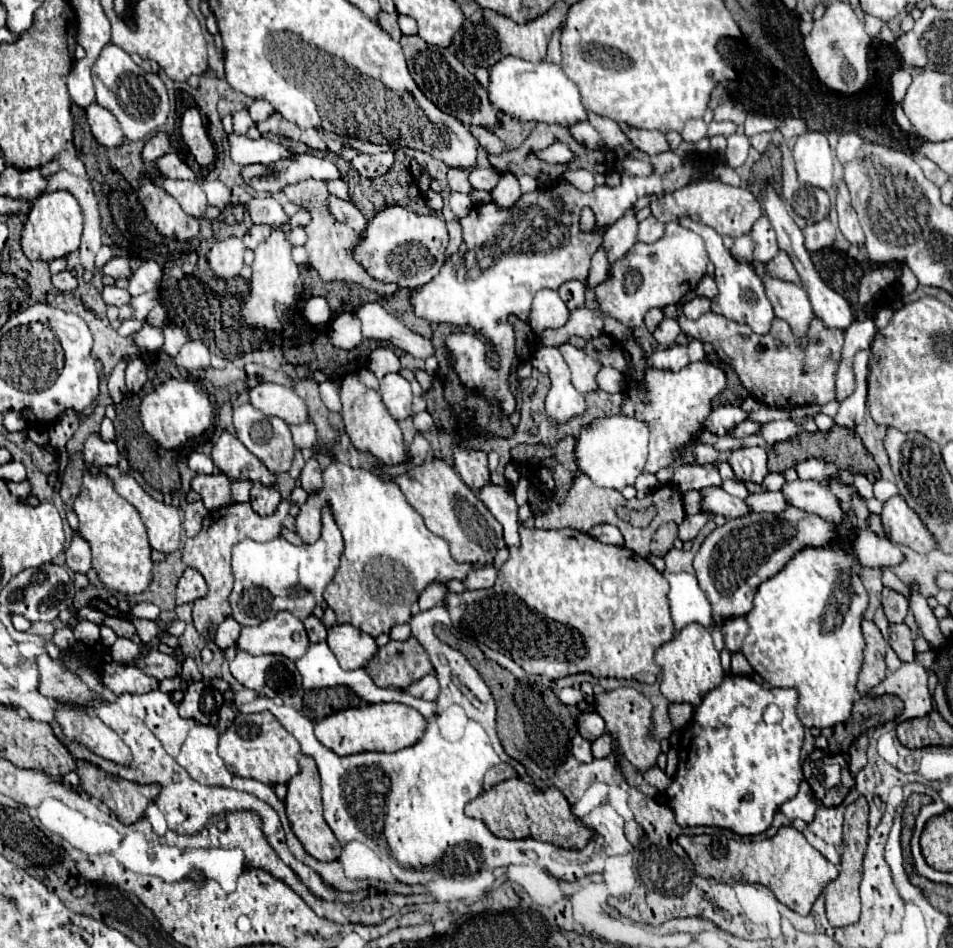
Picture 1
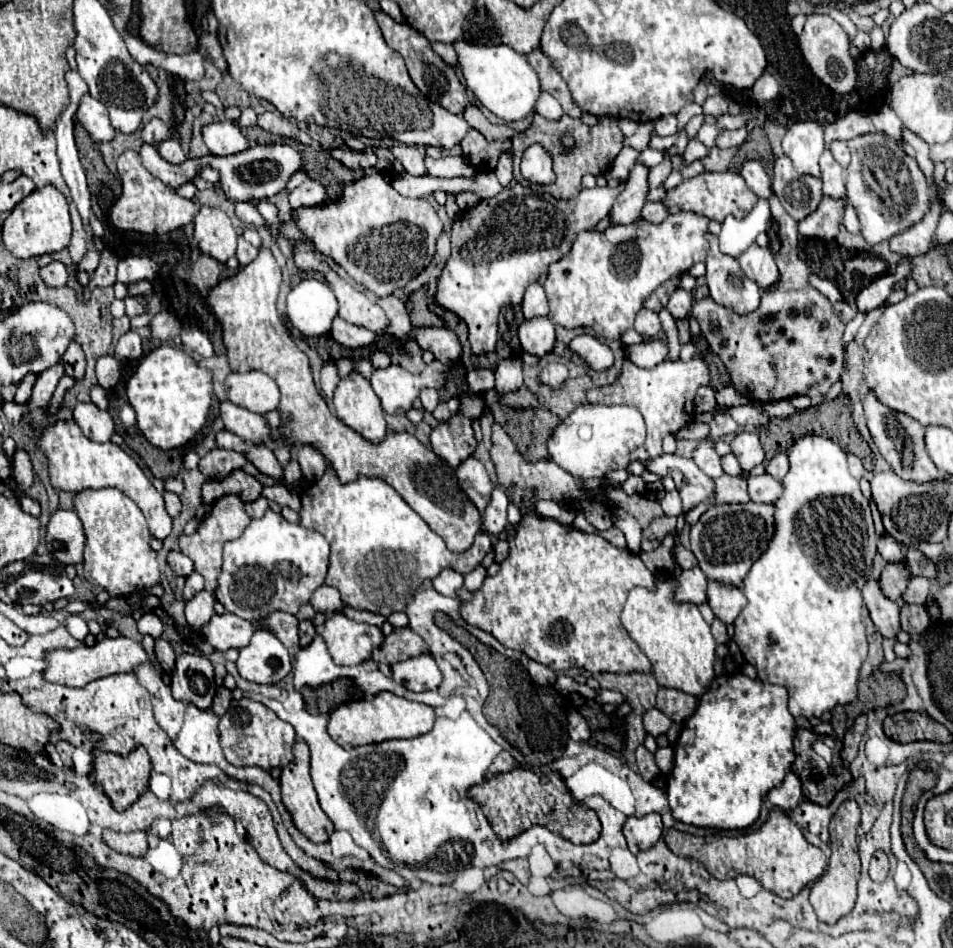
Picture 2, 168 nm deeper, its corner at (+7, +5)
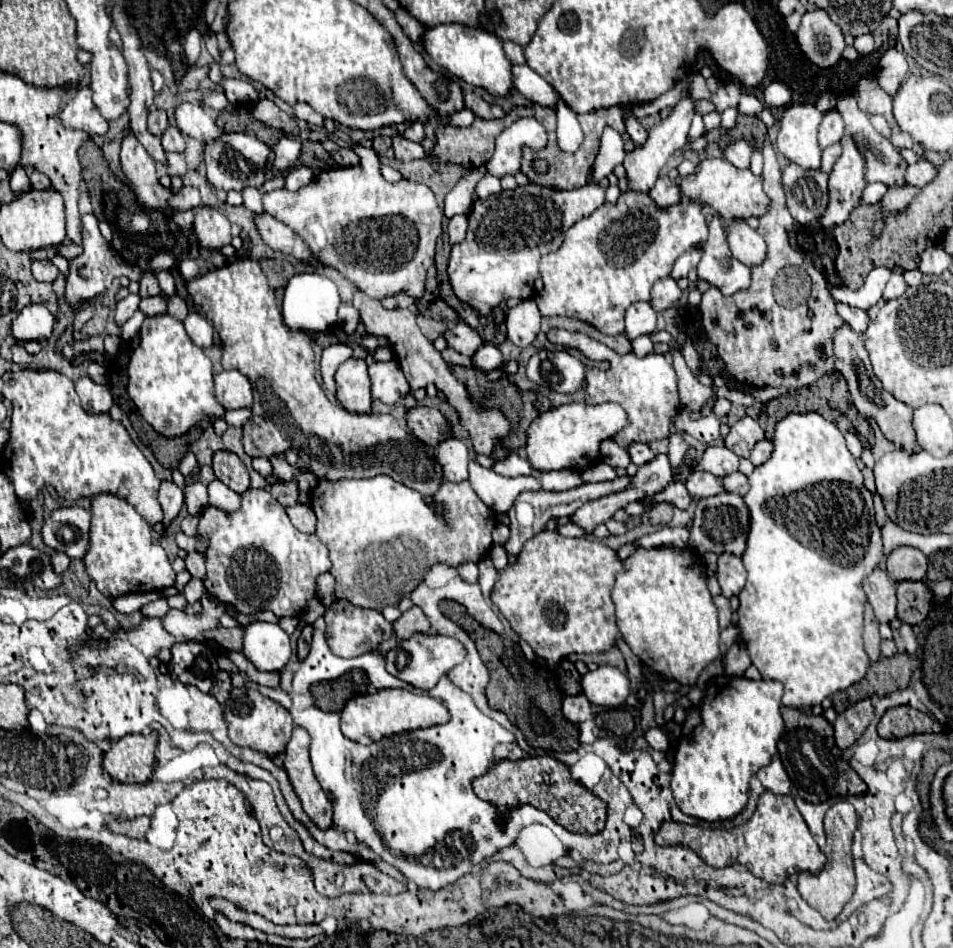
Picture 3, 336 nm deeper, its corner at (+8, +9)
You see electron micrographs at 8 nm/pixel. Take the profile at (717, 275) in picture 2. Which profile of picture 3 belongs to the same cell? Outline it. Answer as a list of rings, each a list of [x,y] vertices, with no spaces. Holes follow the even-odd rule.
[[[718,216],[708,224],[708,240],[704,244],[704,256],[698,264],[698,278],[716,286],[722,294],[734,294],[748,288],[750,268],[732,256],[726,244],[726,234]]]

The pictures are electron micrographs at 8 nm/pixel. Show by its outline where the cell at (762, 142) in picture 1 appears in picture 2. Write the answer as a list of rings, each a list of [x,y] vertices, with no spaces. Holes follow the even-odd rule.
[[[737,128],[737,130],[727,130],[717,138],[719,148],[739,148],[749,136],[747,128]]]

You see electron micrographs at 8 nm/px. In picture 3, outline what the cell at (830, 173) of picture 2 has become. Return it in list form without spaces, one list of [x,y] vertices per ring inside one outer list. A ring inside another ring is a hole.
[[[832,108],[832,110],[826,110],[824,112],[824,120],[820,124],[820,132],[818,132],[818,142],[822,148],[834,144],[834,142],[840,142],[840,138],[844,136],[844,120],[842,120],[842,114]]]

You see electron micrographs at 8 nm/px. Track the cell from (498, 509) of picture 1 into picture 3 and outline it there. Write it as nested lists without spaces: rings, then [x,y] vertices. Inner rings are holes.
[[[446,438],[436,446],[436,458],[442,466],[444,478],[460,482],[468,478],[468,448],[458,438]]]

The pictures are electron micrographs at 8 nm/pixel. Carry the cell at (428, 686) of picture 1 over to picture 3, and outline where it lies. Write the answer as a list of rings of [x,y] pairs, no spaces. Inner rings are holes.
[[[416,632],[408,640],[398,640],[396,646],[386,654],[386,670],[392,676],[396,676],[396,678],[420,688],[420,690],[430,690],[430,688],[434,688],[438,684],[438,680],[450,668],[460,664],[464,660],[464,656],[466,656],[466,648],[458,638]]]

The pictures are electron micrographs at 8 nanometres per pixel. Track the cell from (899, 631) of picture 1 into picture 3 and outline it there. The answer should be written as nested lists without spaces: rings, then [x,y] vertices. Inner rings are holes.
[[[876,568],[864,580],[864,592],[868,596],[868,602],[870,602],[878,622],[890,622],[896,618],[897,585],[880,568]]]

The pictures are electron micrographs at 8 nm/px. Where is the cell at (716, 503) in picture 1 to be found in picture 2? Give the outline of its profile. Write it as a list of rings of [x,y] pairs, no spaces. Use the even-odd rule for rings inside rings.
[[[663,454],[661,458],[655,458],[647,464],[647,470],[671,476],[677,484],[677,492],[683,502],[683,512],[677,518],[675,530],[681,532],[685,525],[685,515],[699,504],[713,504],[715,500],[715,482],[709,478],[693,460],[675,456],[675,454]]]

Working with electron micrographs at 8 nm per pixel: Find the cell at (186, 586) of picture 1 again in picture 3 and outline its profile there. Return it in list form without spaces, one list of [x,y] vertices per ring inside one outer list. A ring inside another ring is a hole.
[[[164,480],[160,486],[160,506],[164,510],[164,526],[168,526],[184,506],[184,494],[172,480]]]

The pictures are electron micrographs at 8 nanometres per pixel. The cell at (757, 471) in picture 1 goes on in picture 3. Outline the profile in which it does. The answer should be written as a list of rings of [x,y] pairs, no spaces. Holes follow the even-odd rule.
[[[744,416],[740,418],[728,432],[728,436],[724,438],[724,444],[734,452],[738,454],[740,458],[748,458],[752,446],[764,438],[764,430],[760,428],[760,424],[750,418],[750,416]]]

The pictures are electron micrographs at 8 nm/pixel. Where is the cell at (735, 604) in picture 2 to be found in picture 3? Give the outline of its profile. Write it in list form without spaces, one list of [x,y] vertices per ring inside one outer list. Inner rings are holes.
[[[720,554],[718,558],[718,582],[722,586],[722,594],[726,598],[732,598],[734,594],[738,594],[744,588],[746,582],[746,570],[742,566],[742,558],[734,556],[734,554]]]

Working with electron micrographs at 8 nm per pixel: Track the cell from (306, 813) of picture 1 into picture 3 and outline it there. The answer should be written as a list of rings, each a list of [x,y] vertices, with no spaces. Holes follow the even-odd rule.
[[[294,726],[292,738],[286,746],[286,760],[284,768],[288,772],[288,778],[302,800],[304,812],[312,818],[312,822],[318,828],[330,828],[332,826],[332,802],[324,794],[320,782],[316,780],[308,756],[310,748],[310,734],[302,726]]]

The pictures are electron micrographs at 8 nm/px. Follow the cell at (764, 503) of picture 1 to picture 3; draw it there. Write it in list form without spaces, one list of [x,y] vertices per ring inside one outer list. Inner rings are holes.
[[[692,472],[690,478],[684,482],[684,486],[690,492],[690,496],[696,498],[708,498],[724,492],[720,482],[716,482],[716,476],[712,476],[710,472]]]

